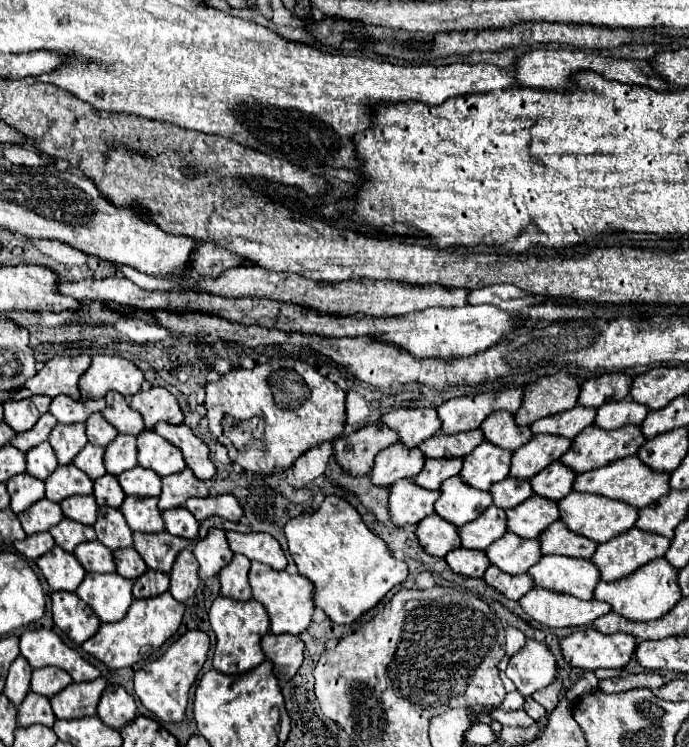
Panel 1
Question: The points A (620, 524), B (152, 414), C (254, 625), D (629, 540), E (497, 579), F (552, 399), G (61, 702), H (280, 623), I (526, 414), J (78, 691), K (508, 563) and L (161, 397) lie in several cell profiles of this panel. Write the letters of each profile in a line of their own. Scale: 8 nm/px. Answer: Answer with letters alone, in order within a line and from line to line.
A
B L
C
D
E
F I
G J
H
K

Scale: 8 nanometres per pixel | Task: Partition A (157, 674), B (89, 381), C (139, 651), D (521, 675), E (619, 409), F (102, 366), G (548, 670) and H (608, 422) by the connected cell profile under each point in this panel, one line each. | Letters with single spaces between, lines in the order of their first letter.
A
B F
C
D G
E H

